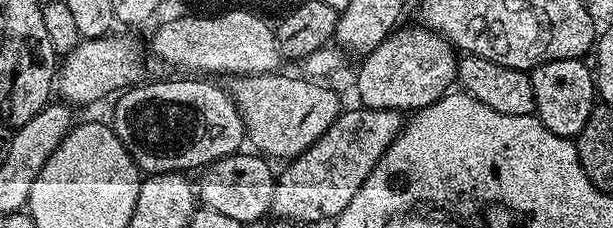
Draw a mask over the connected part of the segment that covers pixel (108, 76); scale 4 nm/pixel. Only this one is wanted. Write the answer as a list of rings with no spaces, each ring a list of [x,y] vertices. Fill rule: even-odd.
[[[118,34],[83,39],[69,54],[63,55],[58,66],[58,94],[60,90],[65,103],[76,108],[88,106],[91,102],[102,101],[107,94],[115,95],[137,85],[145,77],[144,54],[140,51],[139,40],[119,38]]]

